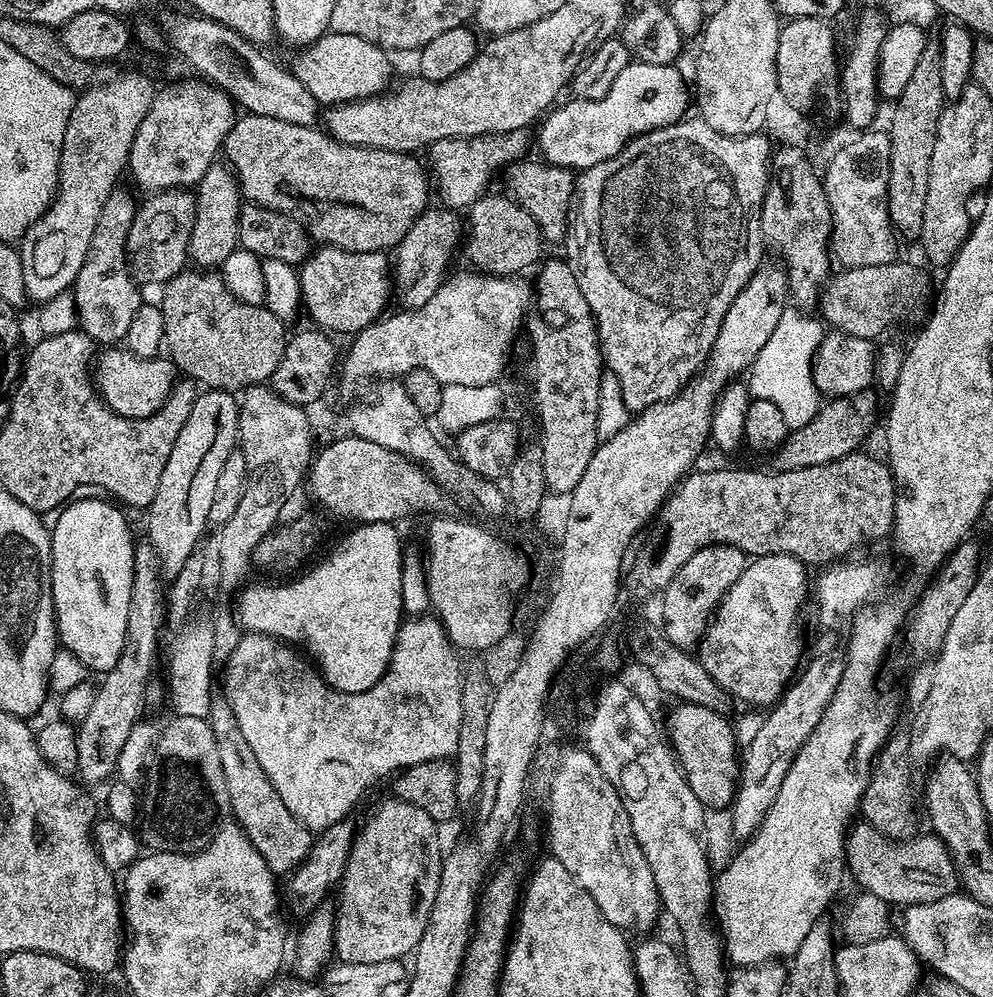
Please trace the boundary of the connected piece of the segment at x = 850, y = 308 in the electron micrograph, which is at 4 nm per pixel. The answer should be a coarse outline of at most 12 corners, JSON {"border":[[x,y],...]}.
{"border":[[900,263],[844,268],[820,289],[837,332],[873,342],[919,325],[934,284]]}

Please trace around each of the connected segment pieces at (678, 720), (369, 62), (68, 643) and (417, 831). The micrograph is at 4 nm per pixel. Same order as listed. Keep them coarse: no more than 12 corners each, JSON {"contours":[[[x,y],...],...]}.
{"contours":[[[680,702],[666,739],[705,809],[736,799],[729,717]],[[327,32],[292,71],[322,106],[377,95],[389,53]],[[101,498],[52,533],[63,650],[109,672],[126,638],[136,544]],[[384,800],[338,891],[339,963],[415,953],[440,881],[426,811]]]}

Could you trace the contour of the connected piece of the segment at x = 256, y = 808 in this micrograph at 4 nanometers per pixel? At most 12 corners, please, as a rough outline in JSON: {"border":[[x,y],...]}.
{"border":[[213,699],[207,722],[230,816],[277,877],[314,839],[254,758],[234,710]]}

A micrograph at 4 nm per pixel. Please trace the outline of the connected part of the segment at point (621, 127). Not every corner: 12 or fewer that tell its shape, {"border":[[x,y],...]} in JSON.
{"border":[[671,64],[625,66],[539,125],[539,155],[592,168],[685,119]]}

